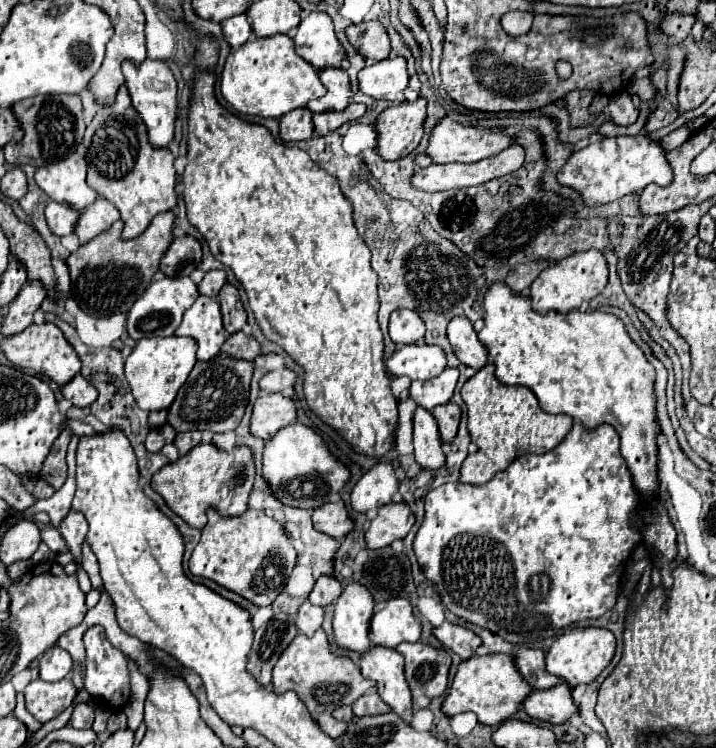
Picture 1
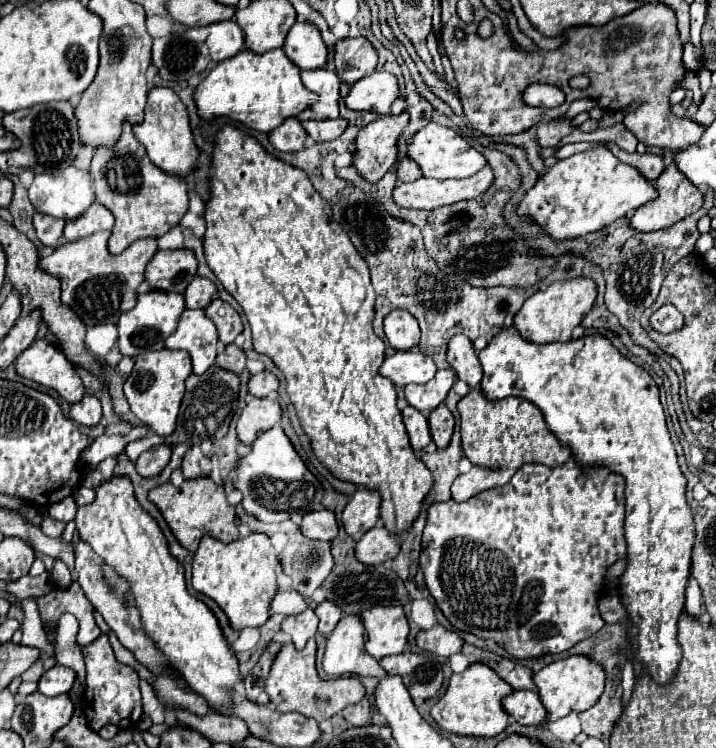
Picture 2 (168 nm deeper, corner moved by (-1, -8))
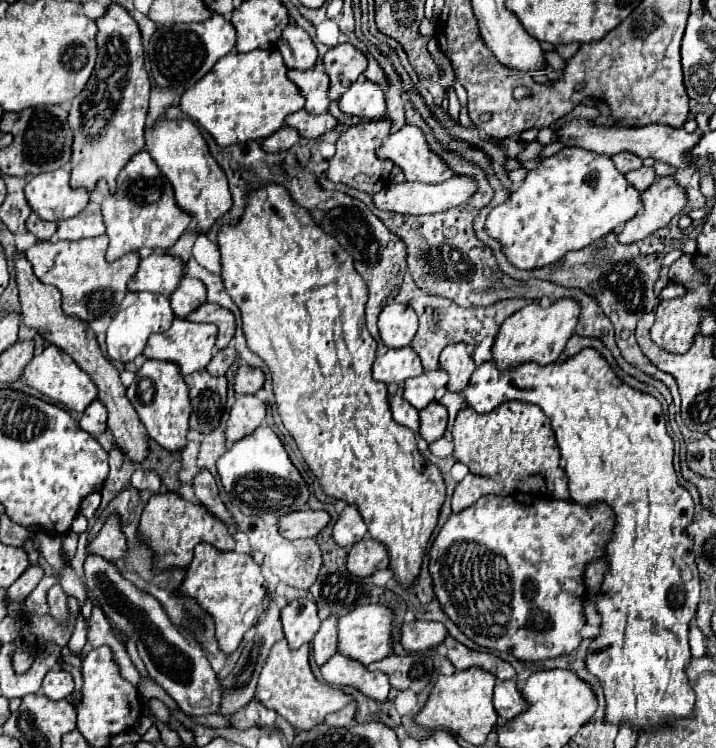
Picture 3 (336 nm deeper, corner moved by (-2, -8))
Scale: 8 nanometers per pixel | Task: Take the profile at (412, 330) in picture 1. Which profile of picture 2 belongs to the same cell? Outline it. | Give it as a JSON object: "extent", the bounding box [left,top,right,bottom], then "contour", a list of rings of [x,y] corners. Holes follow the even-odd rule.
{"extent":[383,310,419,350],"contour":[[[391,310],[383,320],[389,346],[395,350],[411,350],[419,342],[419,324],[407,310]]]}

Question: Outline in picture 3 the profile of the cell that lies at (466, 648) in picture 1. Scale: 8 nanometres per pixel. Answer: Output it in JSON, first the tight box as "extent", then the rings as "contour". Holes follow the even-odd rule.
{"extent":[400,620,448,652],"contour":[[[416,620],[412,624],[402,626],[400,642],[404,650],[418,652],[418,650],[430,650],[430,648],[440,646],[440,642],[444,642],[446,636],[448,636],[448,630],[444,628],[442,622]]]}

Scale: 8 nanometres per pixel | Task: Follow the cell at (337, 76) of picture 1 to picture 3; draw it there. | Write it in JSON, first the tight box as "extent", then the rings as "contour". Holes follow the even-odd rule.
{"extent":[288,68,330,114],"contour":[[[310,68],[310,70],[288,70],[288,78],[300,88],[300,92],[306,98],[304,110],[308,114],[326,114],[330,108],[330,98],[328,98],[328,86],[330,78],[324,74],[320,68]]]}

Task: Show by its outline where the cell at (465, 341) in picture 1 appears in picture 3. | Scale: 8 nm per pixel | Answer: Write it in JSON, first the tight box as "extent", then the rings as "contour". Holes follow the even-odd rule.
{"extent":[440,342,476,392],"contour":[[[458,342],[458,344],[448,344],[442,354],[440,354],[440,368],[446,370],[450,374],[450,380],[448,380],[448,390],[452,392],[460,392],[468,386],[468,380],[470,376],[474,374],[476,366],[474,366],[474,360],[468,352],[468,346]]]}

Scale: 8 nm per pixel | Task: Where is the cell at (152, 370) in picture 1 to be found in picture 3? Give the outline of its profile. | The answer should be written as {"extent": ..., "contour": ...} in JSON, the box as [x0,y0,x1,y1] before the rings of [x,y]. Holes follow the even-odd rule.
{"extent":[128,360,190,450],"contour":[[[146,360],[144,366],[136,372],[134,382],[128,386],[128,400],[136,408],[140,422],[146,426],[150,438],[154,438],[166,450],[182,450],[188,434],[188,418],[190,418],[190,400],[188,386],[182,380],[180,368],[174,362]]]}

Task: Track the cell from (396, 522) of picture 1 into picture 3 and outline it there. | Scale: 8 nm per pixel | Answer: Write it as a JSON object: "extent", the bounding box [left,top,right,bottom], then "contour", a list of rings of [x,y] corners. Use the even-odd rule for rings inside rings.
{"extent":[348,538,388,578],"contour":[[[362,538],[352,546],[348,554],[348,570],[354,576],[364,578],[382,568],[388,568],[388,550],[382,542],[376,542],[374,538]]]}

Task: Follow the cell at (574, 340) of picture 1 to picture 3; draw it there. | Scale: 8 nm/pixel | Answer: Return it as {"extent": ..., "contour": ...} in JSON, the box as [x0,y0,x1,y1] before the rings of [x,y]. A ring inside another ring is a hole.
{"extent":[464,348,700,730],"contour":[[[584,348],[580,354],[574,354],[564,362],[552,362],[548,366],[524,362],[524,366],[500,370],[492,360],[482,362],[472,374],[464,396],[468,406],[476,412],[490,412],[508,400],[522,400],[540,406],[552,422],[552,432],[556,434],[562,460],[566,462],[564,470],[572,500],[580,504],[602,500],[612,506],[616,514],[614,534],[606,546],[610,572],[598,594],[602,628],[592,640],[586,656],[588,670],[604,686],[606,722],[630,722],[636,730],[644,730],[648,726],[662,726],[662,722],[666,724],[670,718],[690,716],[694,692],[688,684],[684,666],[690,660],[688,626],[696,614],[700,598],[700,578],[692,552],[694,540],[688,534],[688,522],[694,518],[694,502],[688,490],[678,482],[674,470],[674,442],[666,432],[662,404],[652,394],[640,392],[622,382],[604,356],[592,348]]]}

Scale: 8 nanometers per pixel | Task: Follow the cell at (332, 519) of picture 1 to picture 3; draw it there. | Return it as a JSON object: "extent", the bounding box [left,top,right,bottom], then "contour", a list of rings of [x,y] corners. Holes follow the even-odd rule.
{"extent":[280,510,330,540],"contour":[[[298,510],[280,518],[280,534],[288,540],[316,538],[330,522],[326,510]]]}

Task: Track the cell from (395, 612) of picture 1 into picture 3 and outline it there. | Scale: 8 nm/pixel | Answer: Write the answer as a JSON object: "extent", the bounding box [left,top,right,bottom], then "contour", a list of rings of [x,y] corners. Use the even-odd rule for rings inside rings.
{"extent":[338,604,394,666],"contour":[[[364,604],[348,612],[338,622],[338,650],[368,666],[370,662],[382,660],[392,652],[392,630],[394,630],[394,610],[382,604]]]}

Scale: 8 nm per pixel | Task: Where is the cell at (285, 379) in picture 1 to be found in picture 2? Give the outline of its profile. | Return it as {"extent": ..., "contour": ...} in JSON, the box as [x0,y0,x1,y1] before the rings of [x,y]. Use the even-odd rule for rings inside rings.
{"extent":[247,370,279,398],"contour":[[[265,370],[253,374],[253,376],[249,378],[249,382],[247,382],[249,394],[251,394],[251,396],[259,396],[259,398],[263,398],[263,396],[273,396],[273,394],[277,392],[277,388],[279,388],[277,376],[271,374],[271,372],[265,372]]]}

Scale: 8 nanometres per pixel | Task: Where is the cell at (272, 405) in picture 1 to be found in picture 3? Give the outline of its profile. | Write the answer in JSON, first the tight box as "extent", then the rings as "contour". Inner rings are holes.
{"extent":[226,396,266,442],"contour":[[[256,396],[236,398],[228,418],[226,440],[238,442],[240,438],[252,434],[262,424],[264,418],[266,418],[266,404],[262,400],[258,400]]]}

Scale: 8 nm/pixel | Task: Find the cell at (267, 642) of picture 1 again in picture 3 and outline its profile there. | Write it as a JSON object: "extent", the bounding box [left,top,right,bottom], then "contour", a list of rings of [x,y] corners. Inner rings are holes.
{"extent":[232,700,278,728],"contour":[[[252,700],[248,706],[244,706],[244,712],[240,710],[236,718],[232,718],[234,728],[250,728],[250,726],[276,726],[278,714],[274,710],[268,710],[264,704]]]}

